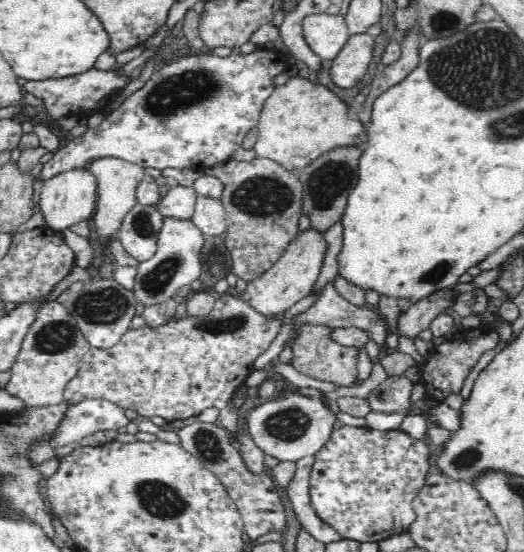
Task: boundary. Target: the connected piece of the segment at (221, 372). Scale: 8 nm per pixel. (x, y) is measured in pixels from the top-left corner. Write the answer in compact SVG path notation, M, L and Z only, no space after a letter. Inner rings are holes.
M232 291L215 300L214 306L201 317L175 317L167 323L151 328L130 328L123 338L108 349L89 349L80 356L75 377L64 389L64 401L76 402L83 398L111 400L123 409L131 409L141 417L160 416L171 423L190 422L206 407L225 407L230 395L244 384L247 374L253 370L253 362L265 353L279 334L283 325L281 314L263 317L253 311Z

